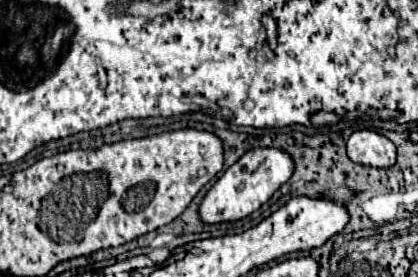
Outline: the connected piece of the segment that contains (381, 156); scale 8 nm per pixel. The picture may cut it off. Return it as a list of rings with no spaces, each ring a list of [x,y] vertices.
[[[361,129],[353,131],[347,139],[347,155],[351,161],[369,167],[391,167],[395,163],[397,149],[387,137],[371,129]]]

